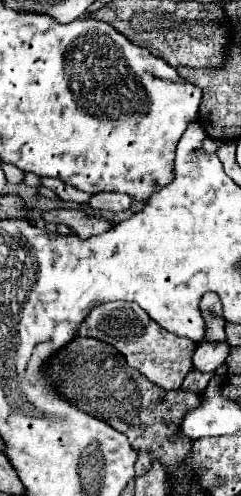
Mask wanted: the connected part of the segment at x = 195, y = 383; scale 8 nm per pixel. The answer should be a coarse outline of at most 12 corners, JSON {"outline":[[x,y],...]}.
{"outline":[[197,370],[183,380],[185,392],[203,392],[213,374]]}

